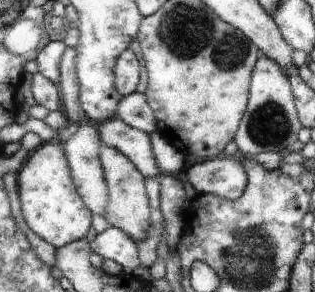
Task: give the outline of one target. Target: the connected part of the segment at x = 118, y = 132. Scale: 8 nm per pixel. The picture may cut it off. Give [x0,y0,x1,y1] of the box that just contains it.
[96,116,161,180]

